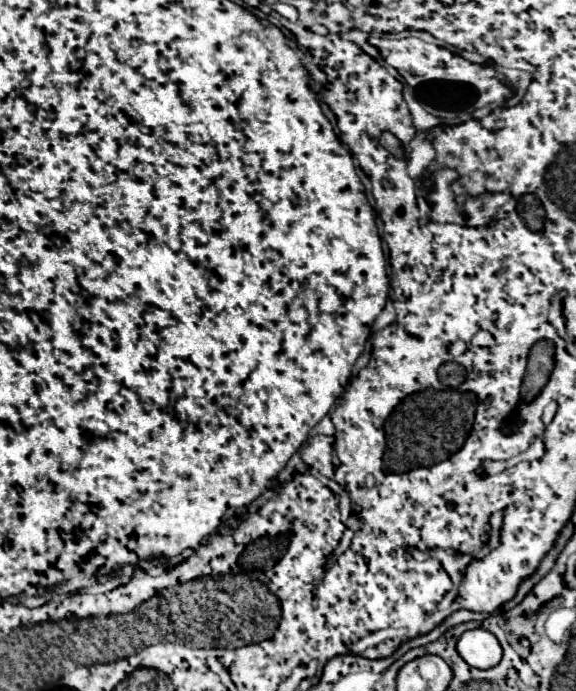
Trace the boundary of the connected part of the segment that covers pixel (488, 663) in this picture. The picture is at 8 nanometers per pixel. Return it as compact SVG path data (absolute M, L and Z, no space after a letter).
M483 628L467 630L457 640L457 652L469 666L479 668L479 670L497 666L501 660L501 654L503 654L497 638Z

